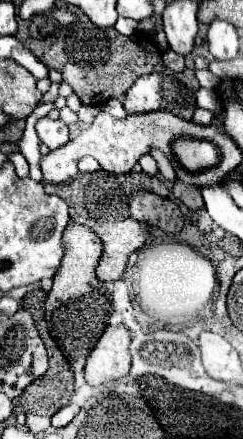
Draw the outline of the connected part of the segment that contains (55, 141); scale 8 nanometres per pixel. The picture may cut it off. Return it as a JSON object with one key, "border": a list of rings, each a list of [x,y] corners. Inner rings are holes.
{"border":[[[41,117],[35,123],[35,131],[39,139],[49,147],[49,149],[59,149],[69,141],[69,131],[63,121],[53,121],[49,117]]]}

